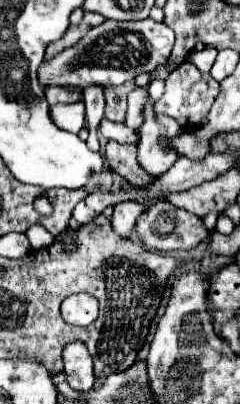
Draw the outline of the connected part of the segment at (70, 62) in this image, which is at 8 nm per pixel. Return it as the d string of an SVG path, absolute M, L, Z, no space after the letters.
M105 20L101 26L91 28L75 46L63 50L51 62L41 64L39 82L41 86L79 86L85 88L89 84L123 84L141 72L153 72L157 66L165 64L171 56L171 48L175 42L173 30L163 22L145 20Z

